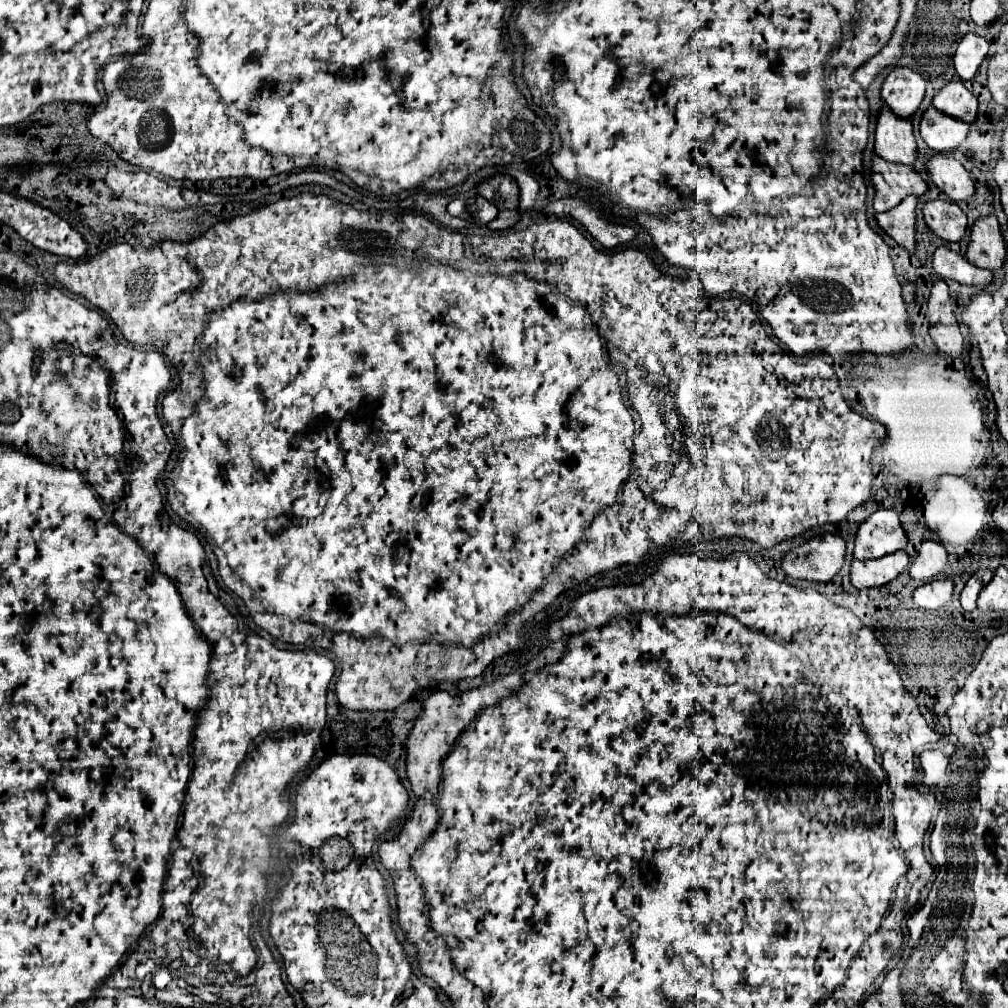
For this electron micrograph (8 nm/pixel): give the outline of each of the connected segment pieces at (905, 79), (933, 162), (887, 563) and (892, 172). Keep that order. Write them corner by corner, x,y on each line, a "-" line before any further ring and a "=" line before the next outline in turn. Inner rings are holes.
896,67
882,85
882,99
884,103
898,115
900,119
912,119
924,99
926,81
920,73
=
934,155
926,163
926,175
936,183
952,201
966,201
976,193
976,185
970,179
968,171
950,157
=
894,551
894,553
888,553
886,557
870,559
870,561
854,559
850,569
852,585
858,589
882,587
892,579
896,579
908,567
908,561
910,559
906,551
=
874,157
870,179
876,185
876,213
894,209
908,195
922,197
928,193
928,183
920,177
920,173
916,173
912,167
902,167
900,163
886,163
882,157

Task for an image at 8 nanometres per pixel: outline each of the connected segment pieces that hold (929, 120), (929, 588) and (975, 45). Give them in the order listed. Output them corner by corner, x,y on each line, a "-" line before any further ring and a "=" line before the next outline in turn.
930,107
922,115
920,121
920,135
926,141
926,145
932,151
946,153
954,151
966,137
968,137
968,125
958,123
956,119
950,119
948,115
942,115
938,109
=
940,577
926,585
916,587
912,597
920,609
940,609
952,599
952,591
954,591
954,581
948,577
=
966,33
966,37
960,39
958,49
954,53
954,67
960,79
964,81
974,79
986,55
988,55
988,41
978,33

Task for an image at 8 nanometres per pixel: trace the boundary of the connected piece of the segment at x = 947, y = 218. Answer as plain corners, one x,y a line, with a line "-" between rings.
928,201
924,205
924,221
946,243
960,243
966,233
966,215
952,201

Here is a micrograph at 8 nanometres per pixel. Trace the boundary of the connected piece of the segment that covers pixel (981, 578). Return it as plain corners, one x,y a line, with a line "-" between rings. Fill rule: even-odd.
980,569
968,579
968,583
966,583
966,587
964,587
962,595
960,595
960,603
962,603
962,607
966,611
974,611
976,609
976,599
980,595
982,587
988,585
992,577
994,577
994,573
990,569

